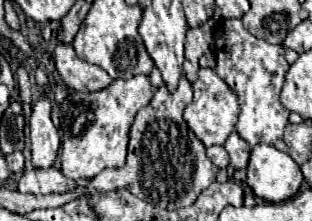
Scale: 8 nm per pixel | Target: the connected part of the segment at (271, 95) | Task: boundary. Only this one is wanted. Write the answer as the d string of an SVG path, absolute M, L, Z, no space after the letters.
M222 20L216 30L216 68L214 72L236 92L240 114L236 122L236 132L250 144L260 142L272 144L278 150L286 150L282 132L288 124L288 110L280 104L280 90L284 86L284 76L288 72L288 62L284 60L284 46L270 44L262 38L252 36L242 20Z

